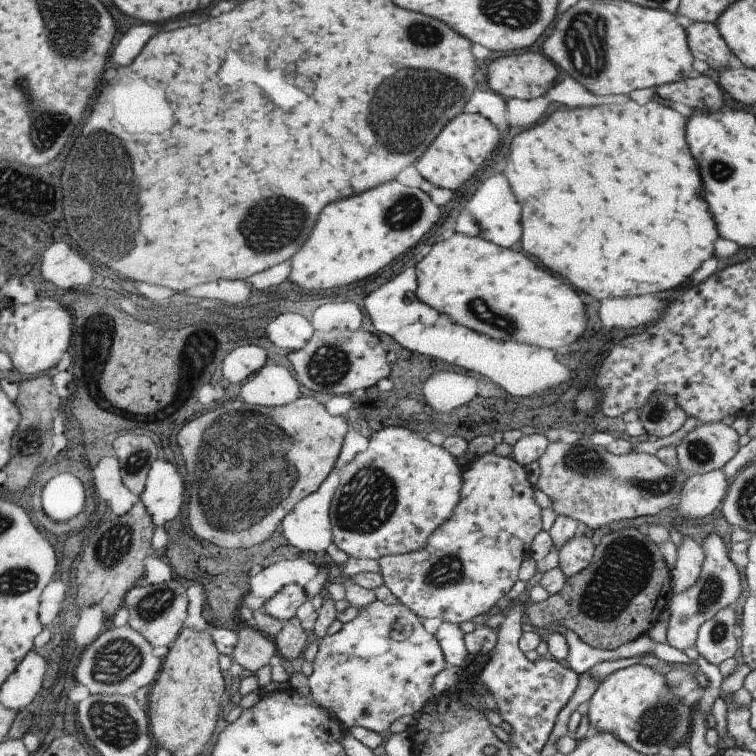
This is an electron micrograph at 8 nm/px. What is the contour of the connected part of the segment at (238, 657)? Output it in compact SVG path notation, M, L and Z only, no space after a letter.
M246 624L240 631L239 642L234 650L235 662L242 668L255 673L263 666L269 666L273 656L279 652L275 637L268 637L252 624Z

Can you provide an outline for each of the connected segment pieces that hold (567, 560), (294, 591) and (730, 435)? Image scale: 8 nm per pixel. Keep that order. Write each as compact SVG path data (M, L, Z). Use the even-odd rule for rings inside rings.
M578 531L559 552L559 567L567 578L587 568L592 561L593 544Z
M291 583L265 602L265 612L285 623L295 617L297 610L307 602L307 599L305 587Z
M721 421L697 425L675 448L677 466L689 477L722 469L737 452L737 438L735 430Z

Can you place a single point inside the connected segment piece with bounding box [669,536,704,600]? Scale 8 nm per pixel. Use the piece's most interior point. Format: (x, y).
(690, 555)

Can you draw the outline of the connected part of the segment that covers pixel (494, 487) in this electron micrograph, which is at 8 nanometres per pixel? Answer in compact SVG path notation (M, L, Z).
M487 452L464 469L461 503L454 515L432 534L429 544L407 556L384 556L379 560L380 573L401 604L407 605L421 619L467 622L489 613L513 590L519 582L519 568L531 556L533 541L542 530L541 508L535 502L527 470L511 457Z

